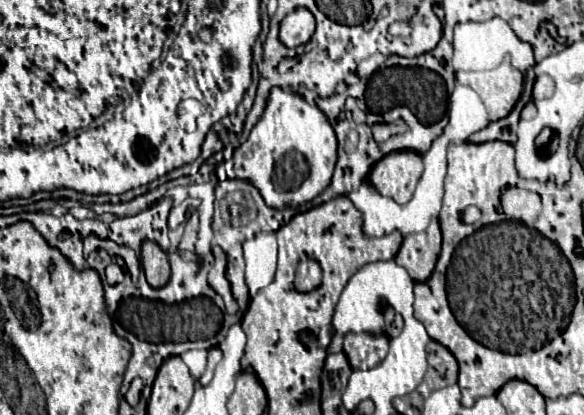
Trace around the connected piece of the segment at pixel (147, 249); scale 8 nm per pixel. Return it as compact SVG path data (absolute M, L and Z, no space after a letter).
M145 241L143 243L143 251L141 251L141 265L147 277L147 283L151 287L163 287L169 281L171 269L169 269L169 261L167 261L167 253L153 241Z

